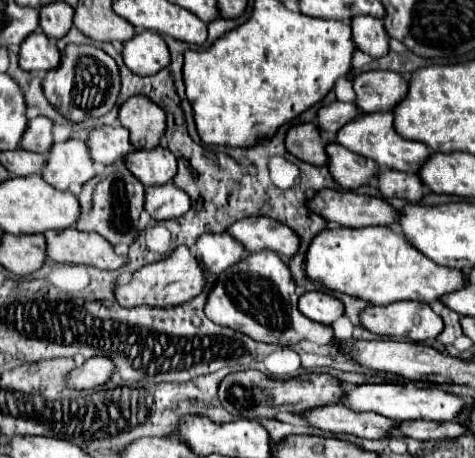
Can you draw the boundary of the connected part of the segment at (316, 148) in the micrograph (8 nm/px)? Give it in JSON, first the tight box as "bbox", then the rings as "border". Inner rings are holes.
{"bbox":[284,123,326,165],"border":[[[314,123],[292,125],[284,139],[286,151],[310,165],[326,165],[326,143]]]}

